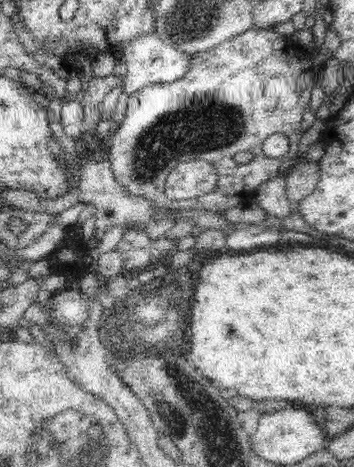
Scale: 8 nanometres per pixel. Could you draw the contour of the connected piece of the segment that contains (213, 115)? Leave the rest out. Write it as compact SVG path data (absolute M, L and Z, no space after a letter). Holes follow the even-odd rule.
M250 29L223 42L208 52L194 54L190 59L190 67L186 75L178 78L172 84L153 84L142 87L128 99L126 116L119 127L111 133L111 147L107 153L108 166L114 172L115 180L127 189L134 197L142 196L152 200L160 208L172 210L201 209L223 212L232 207L247 204L256 189L262 184L281 174L280 169L285 162L291 164L295 160L296 149L302 129L302 117L306 107L310 105L310 93L316 87L316 72L314 77L308 77L308 69L312 69L313 59L310 53L304 53L298 47L286 47L285 37L272 29ZM274 133L282 133L289 139L289 150L278 158L264 154L264 140ZM238 153L252 153L254 159L250 163L236 163L234 157ZM200 159L212 163L218 171L218 183L212 186L214 193L187 197L179 201L168 198L165 192L165 181L168 175L181 163ZM216 193L222 195L237 195L234 199L218 199Z

